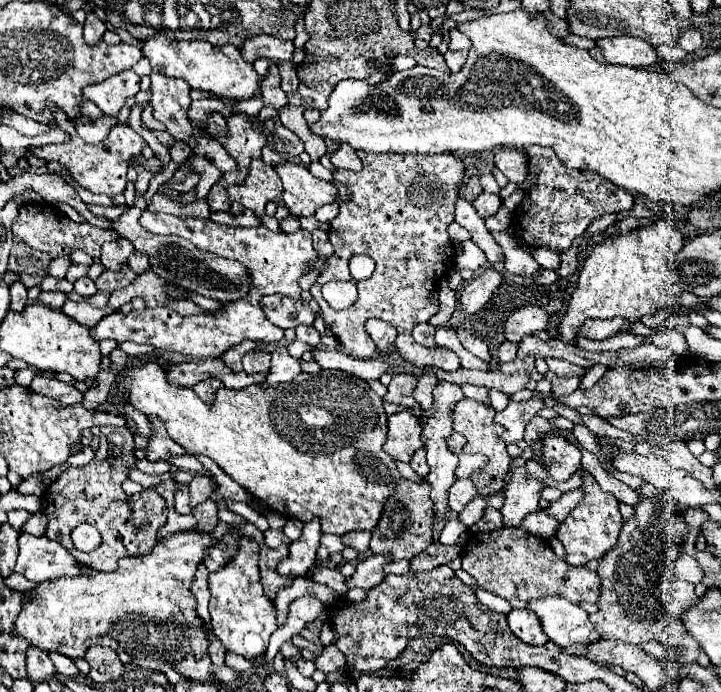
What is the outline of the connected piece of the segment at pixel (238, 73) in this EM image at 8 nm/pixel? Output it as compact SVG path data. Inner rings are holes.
M153 36L143 40L143 54L151 60L153 72L173 78L183 78L195 90L211 90L217 96L231 100L249 100L261 94L261 82L253 68L253 62L243 60L239 48L223 44L221 48L205 40L171 40L167 36Z

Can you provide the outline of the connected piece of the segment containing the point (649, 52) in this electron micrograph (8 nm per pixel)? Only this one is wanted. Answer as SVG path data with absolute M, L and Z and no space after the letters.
M635 36L603 38L603 40L597 40L597 46L603 50L605 62L609 64L647 68L659 62L655 48L649 42L643 42L641 38L635 38Z

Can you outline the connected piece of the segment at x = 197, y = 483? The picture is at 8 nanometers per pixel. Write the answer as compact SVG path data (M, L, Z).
M205 474L195 476L189 486L191 486L191 506L205 502L215 492L215 482L211 480L211 476L205 476Z

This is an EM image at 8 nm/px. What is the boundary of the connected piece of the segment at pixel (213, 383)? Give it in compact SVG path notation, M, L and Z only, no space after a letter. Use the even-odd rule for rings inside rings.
M211 377L199 382L192 388L197 392L197 396L201 396L201 400L205 400L205 402L213 402L213 394L215 394L215 390L223 387L224 385L219 380Z

